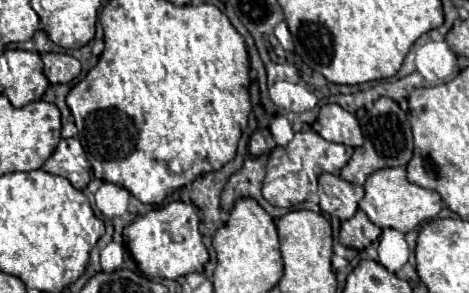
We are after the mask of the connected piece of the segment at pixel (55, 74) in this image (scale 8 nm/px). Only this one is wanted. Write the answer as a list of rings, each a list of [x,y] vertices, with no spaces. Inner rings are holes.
[[[47,52],[41,54],[43,58],[43,72],[47,76],[47,80],[51,84],[61,84],[61,82],[71,82],[79,76],[81,72],[81,64],[77,58],[69,56],[69,54],[55,54],[55,52]]]

